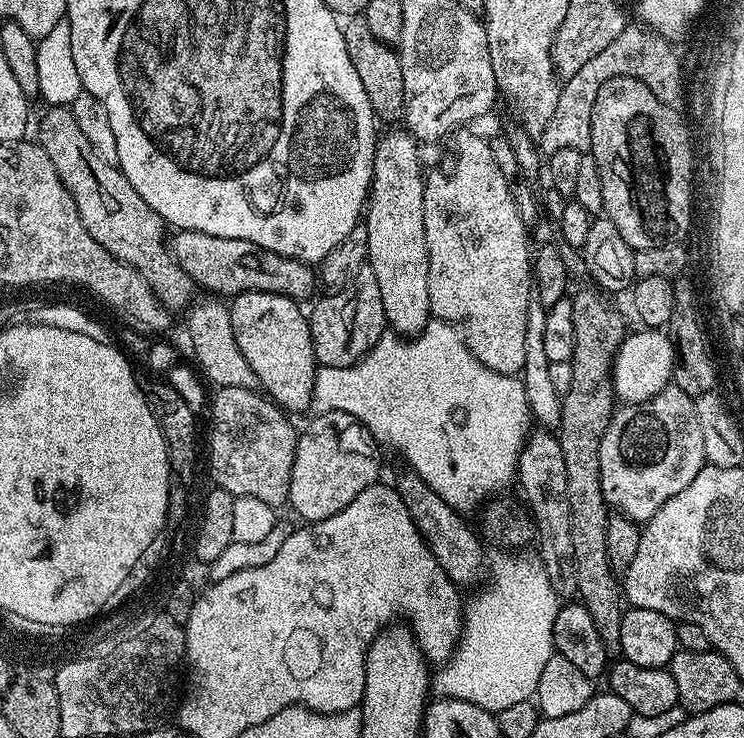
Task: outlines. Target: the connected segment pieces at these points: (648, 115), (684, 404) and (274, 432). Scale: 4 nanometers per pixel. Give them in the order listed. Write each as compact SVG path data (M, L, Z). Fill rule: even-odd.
M615 76L598 86L594 110L590 118L590 154L602 178L603 215L609 216L622 230L622 238L634 250L653 248L683 241L692 228L692 178L694 182L694 154L688 141L688 128L680 121L677 109L663 104L638 78Z
M675 386L663 388L642 404L620 407L613 411L598 454L602 494L609 509L629 520L647 522L704 468L702 426L698 426L693 397Z
M228 386L217 389L214 394L210 442L206 446L218 482L224 484L234 498L252 496L275 508L284 506L299 440L291 419L279 405L253 388Z

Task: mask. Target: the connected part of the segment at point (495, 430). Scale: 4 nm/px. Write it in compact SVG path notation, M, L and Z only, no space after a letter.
M435 318L429 319L428 324L424 327L424 331L415 338L408 339L399 334L385 334L381 336L380 341L357 364L342 366L341 368L317 367L312 390L311 407L313 409L316 408L315 411L317 413L345 412L353 416L355 420L359 420L367 428L377 445L384 447L385 444L386 447L393 448L408 463L405 465L411 471L416 472L423 482L430 486L434 494L438 494L438 497L444 499L450 507L456 509L460 514L468 514L466 512L470 511L471 508L478 507L477 509L479 509L489 498L500 494L500 491L511 480L513 483L517 479L516 467L520 461L520 452L524 449L524 441L527 440L530 431L530 413L528 411L528 403L526 402L526 390L524 389L523 379L519 375L507 376L506 374L498 374L494 370L482 366L482 362L478 362L478 358L474 358L474 354L468 351L464 337L460 335L459 331L449 321Z

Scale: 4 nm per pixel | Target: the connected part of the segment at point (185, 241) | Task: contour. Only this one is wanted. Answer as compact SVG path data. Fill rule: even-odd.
M176 230L170 236L170 251L176 265L191 278L193 285L200 287L201 284L208 291L205 293L220 298L231 298L239 292L273 292L300 302L312 292L314 272L309 265L255 248L245 240L218 238L198 230Z

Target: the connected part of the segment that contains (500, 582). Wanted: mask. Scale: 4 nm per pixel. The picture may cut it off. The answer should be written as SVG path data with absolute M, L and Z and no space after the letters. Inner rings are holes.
M504 556L496 565L491 565L490 579L479 589L480 593L473 598L472 601L463 605L462 611L464 614L464 631L460 637L459 644L456 645L456 650L453 652L448 663L439 669L440 672L435 673L434 688L436 688L441 697L450 699L462 699L466 702L474 702L474 706L482 706L488 709L489 712L495 714L506 710L506 706L514 706L514 702L522 702L523 700L531 701L536 695L536 687L538 686L538 678L542 678L542 670L546 666L546 662L550 662L550 658L554 655L552 643L554 642L554 618L558 618L558 610L562 603L560 597L554 594L554 586L550 586L550 578L546 578L546 570L540 564L539 559L528 556Z

